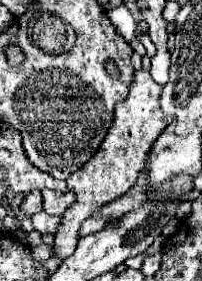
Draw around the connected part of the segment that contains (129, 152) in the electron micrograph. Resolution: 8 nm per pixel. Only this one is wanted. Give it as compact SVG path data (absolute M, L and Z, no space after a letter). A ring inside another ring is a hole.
M147 69L135 71L135 79L131 83L129 95L115 105L115 119L111 123L103 143L99 145L99 151L95 151L95 155L79 171L75 171L75 175L71 175L71 179L67 179L67 187L75 191L77 199L63 213L65 215L63 225L55 233L55 241L53 241L55 255L69 257L77 247L77 231L79 231L81 223L87 217L91 217L101 205L115 201L117 197L121 197L135 185L139 171L145 165L145 157L147 157L151 145L173 119L171 115L165 115L159 105L161 91L163 91L163 85L155 83Z

